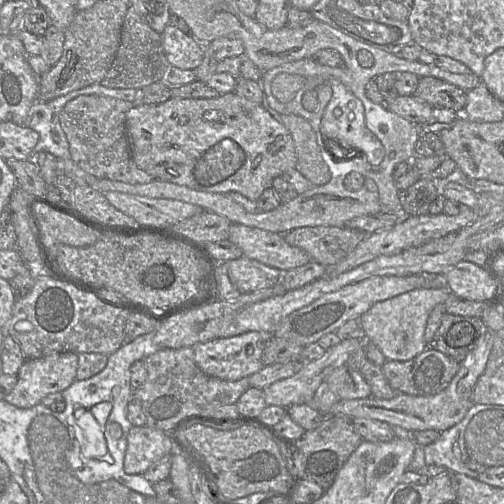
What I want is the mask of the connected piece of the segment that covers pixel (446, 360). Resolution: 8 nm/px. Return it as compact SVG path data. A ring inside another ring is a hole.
M428 347L407 361L387 360L382 366L389 385L399 393L435 395L444 390L459 370L460 363Z

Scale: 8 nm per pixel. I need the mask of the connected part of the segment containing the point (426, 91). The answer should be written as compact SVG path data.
M421 77L413 94L433 108L447 108L462 113L466 104L466 92L434 77Z

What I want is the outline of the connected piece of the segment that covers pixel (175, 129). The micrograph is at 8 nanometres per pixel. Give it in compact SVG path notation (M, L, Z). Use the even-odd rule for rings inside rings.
M236 91L211 99L171 97L159 104L133 106L126 114L125 124L134 163L154 180L203 192L236 192L258 201L276 177L296 169L295 145L289 130L263 104L251 102Z

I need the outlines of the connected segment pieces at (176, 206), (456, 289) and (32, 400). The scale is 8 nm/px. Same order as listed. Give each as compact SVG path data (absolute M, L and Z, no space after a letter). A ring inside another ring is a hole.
M113 191L103 194L113 207L135 219L141 226L170 228L203 211L197 205L179 200L147 198Z
M462 260L444 273L447 288L457 296L492 302L498 295L495 281L484 267Z
M56 352L38 359L24 361L17 373L17 384L7 394L2 394L5 401L15 407L31 408L49 394L62 392L76 380L78 354L75 352Z

